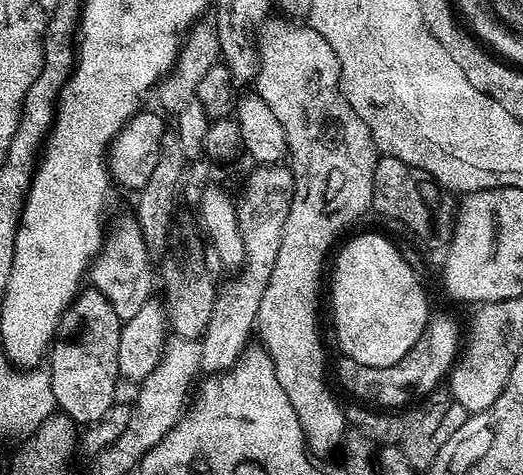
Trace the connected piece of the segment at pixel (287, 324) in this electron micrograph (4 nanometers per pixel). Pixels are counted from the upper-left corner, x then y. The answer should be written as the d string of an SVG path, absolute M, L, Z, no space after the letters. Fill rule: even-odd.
M284 16L279 17L269 17L259 28L258 51L260 67L254 79L254 90L262 100L266 100L266 105L274 112L275 118L278 119L278 124L282 124L282 132L286 132L288 158L290 159L290 169L296 175L296 187L294 188L294 196L290 204L290 212L286 216L286 228L282 228L282 244L278 248L278 260L274 260L274 272L266 284L266 292L262 292L262 304L258 308L258 316L256 317L256 330L258 331L258 338L260 334L261 340L264 341L261 342L263 349L267 350L272 358L274 368L278 372L278 384L282 384L282 392L286 392L286 396L290 399L290 404L294 404L294 416L298 416L298 424L302 424L304 444L308 448L309 455L313 459L328 458L335 450L337 453L343 447L346 425L344 426L344 410L340 407L339 400L332 395L332 390L328 387L328 378L324 375L324 342L320 339L320 277L323 274L325 277L326 266L324 270L324 261L327 260L328 253L330 253L329 258L333 253L334 247L337 245L336 237L347 226L357 225L361 221L360 217L358 217L358 212L362 212L362 208L370 208L372 205L372 198L366 198L366 196L372 196L372 188L366 188L366 186L372 186L376 160L368 162L368 160L360 158L358 150L352 152L352 136L348 136L348 142L346 142L346 136L342 136L342 130L338 130L338 128L346 128L346 116L352 119L355 117L355 114L349 108L348 102L340 90L340 65L330 48L330 44L326 44L326 40L322 40L322 36L318 36L318 32L312 25L301 24L299 21L289 20Z

